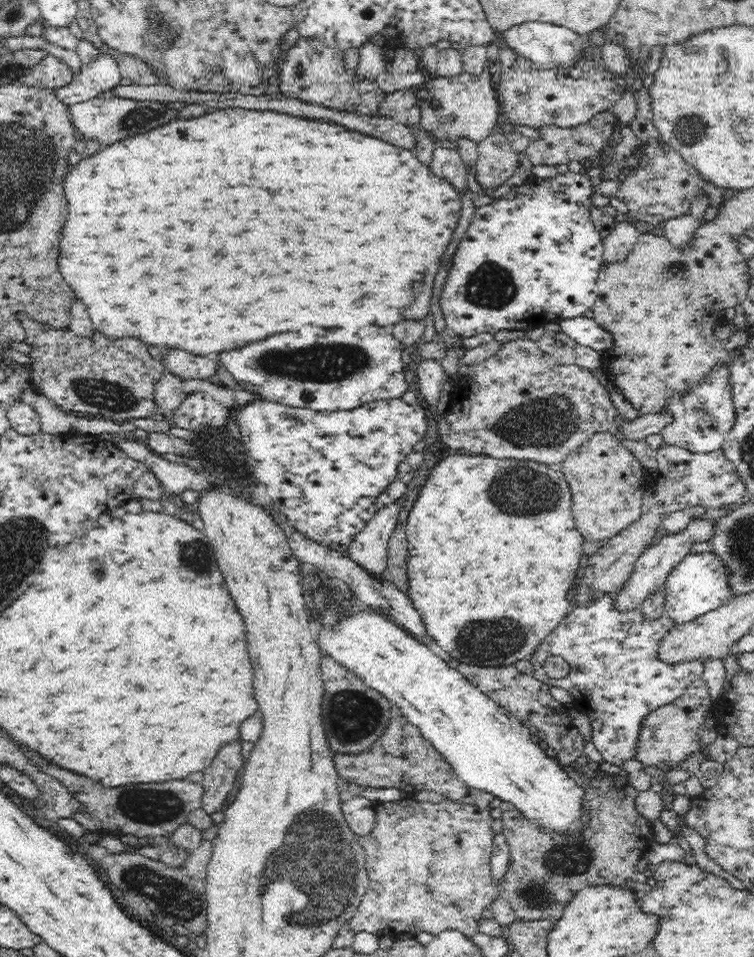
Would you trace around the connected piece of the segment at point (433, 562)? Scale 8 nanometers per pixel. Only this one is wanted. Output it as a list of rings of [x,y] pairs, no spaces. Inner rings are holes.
[[[467,453],[450,455],[446,458],[446,460],[441,460],[440,464],[437,464],[429,473],[421,493],[409,512],[409,516],[406,520],[405,531],[407,547],[408,550],[410,550],[410,556],[407,556],[408,560],[406,560],[405,566],[408,568],[408,570],[406,570],[406,576],[408,576],[408,590],[406,590],[407,597],[410,599],[410,604],[412,604],[414,610],[418,613],[419,620],[422,621],[423,628],[425,628],[425,635],[428,637],[430,636],[430,638],[432,638],[432,640],[434,640],[434,642],[442,648],[442,650],[445,650],[454,661],[458,661],[472,667],[502,667],[514,665],[520,660],[529,660],[530,656],[538,651],[538,648],[541,646],[540,642],[546,638],[551,630],[554,630],[554,627],[557,627],[562,622],[562,619],[571,611],[571,607],[574,605],[574,603],[566,601],[566,596],[568,596],[568,592],[570,592],[570,588],[572,586],[572,584],[570,584],[570,580],[574,579],[576,569],[579,567],[580,556],[583,554],[581,544],[584,538],[582,533],[576,528],[576,523],[573,519],[572,498],[569,482],[566,480],[563,472],[559,469],[559,466],[554,467],[534,462],[532,460],[502,460],[486,455]]]

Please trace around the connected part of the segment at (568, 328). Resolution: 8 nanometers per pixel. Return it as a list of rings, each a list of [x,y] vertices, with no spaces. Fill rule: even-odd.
[[[578,316],[560,321],[562,332],[572,340],[597,350],[601,354],[616,348],[616,337],[612,331],[600,324],[594,317]]]

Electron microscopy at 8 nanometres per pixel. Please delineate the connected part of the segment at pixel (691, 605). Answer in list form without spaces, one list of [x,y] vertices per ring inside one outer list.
[[[714,550],[688,553],[666,577],[665,614],[674,617],[676,622],[686,622],[726,603],[735,595],[730,572],[730,565]]]

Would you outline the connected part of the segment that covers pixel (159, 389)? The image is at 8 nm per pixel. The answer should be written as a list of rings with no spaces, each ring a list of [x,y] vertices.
[[[170,370],[160,375],[155,382],[154,393],[156,393],[159,411],[164,413],[168,420],[170,420],[171,410],[175,409],[187,395],[182,384],[184,384],[184,379]]]

